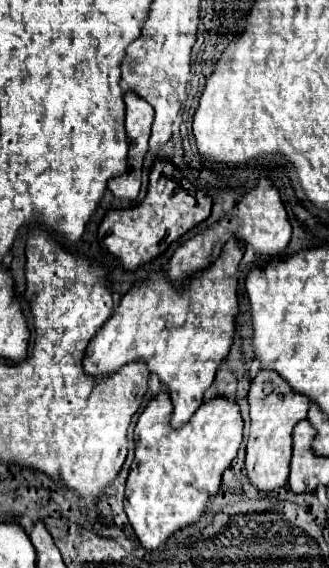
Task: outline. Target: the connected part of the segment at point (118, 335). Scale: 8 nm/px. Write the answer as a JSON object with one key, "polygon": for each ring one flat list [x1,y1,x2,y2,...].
{"polygon":[[229,239,219,259,209,269,197,273,185,291,173,289,169,279,161,275,149,275,145,281,137,283,121,299,117,311,109,317,109,321,101,327,101,331,89,343,85,359,83,359,85,373,93,379,107,379,115,371,119,371,123,365,129,365,133,361,143,361,147,369,159,377,161,389,169,391,169,397,173,401,171,427,181,429,203,403,203,395,211,387,219,363,229,353,229,347,233,341,235,315,237,315,237,279,239,279,237,267,243,257,243,251,245,251,245,245,241,241]]}

